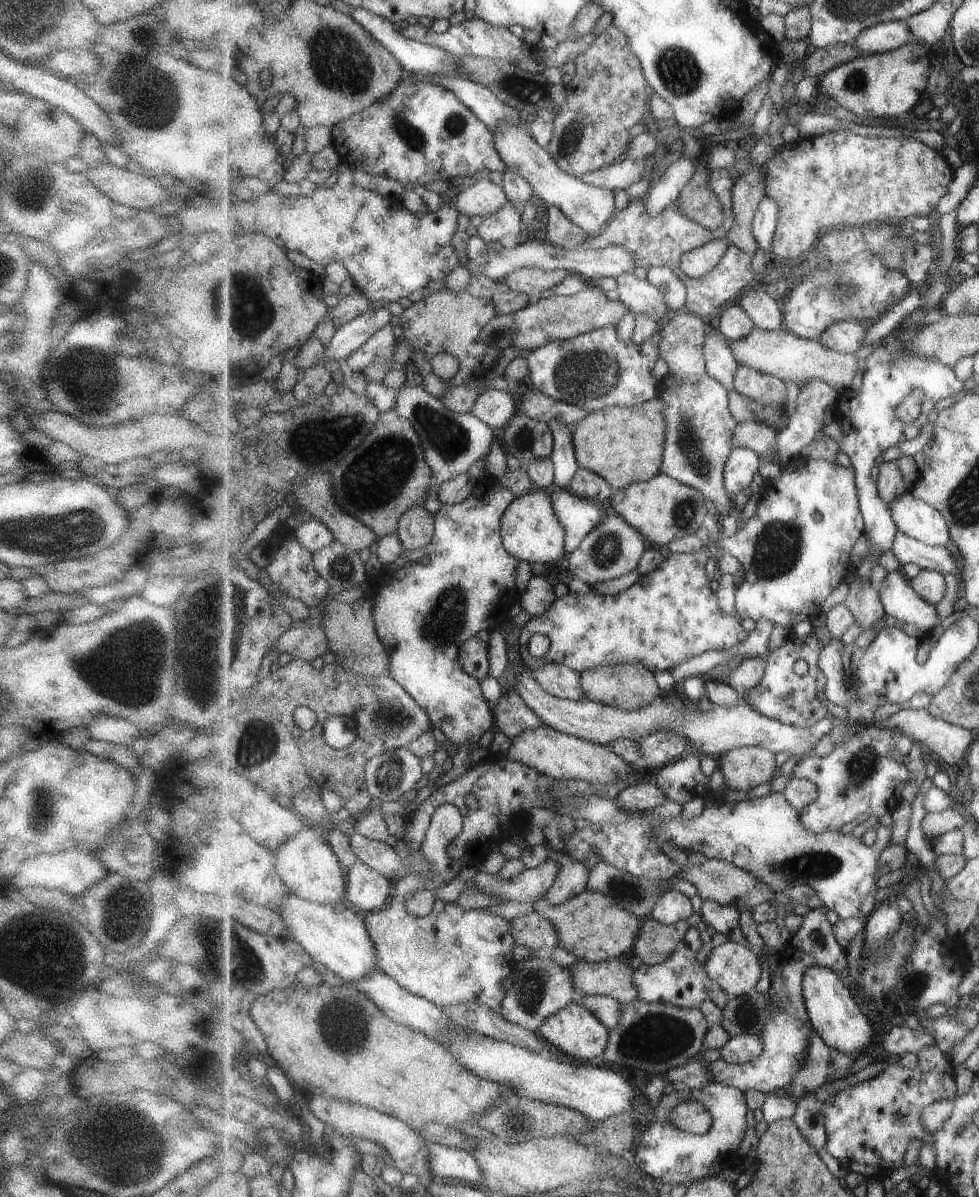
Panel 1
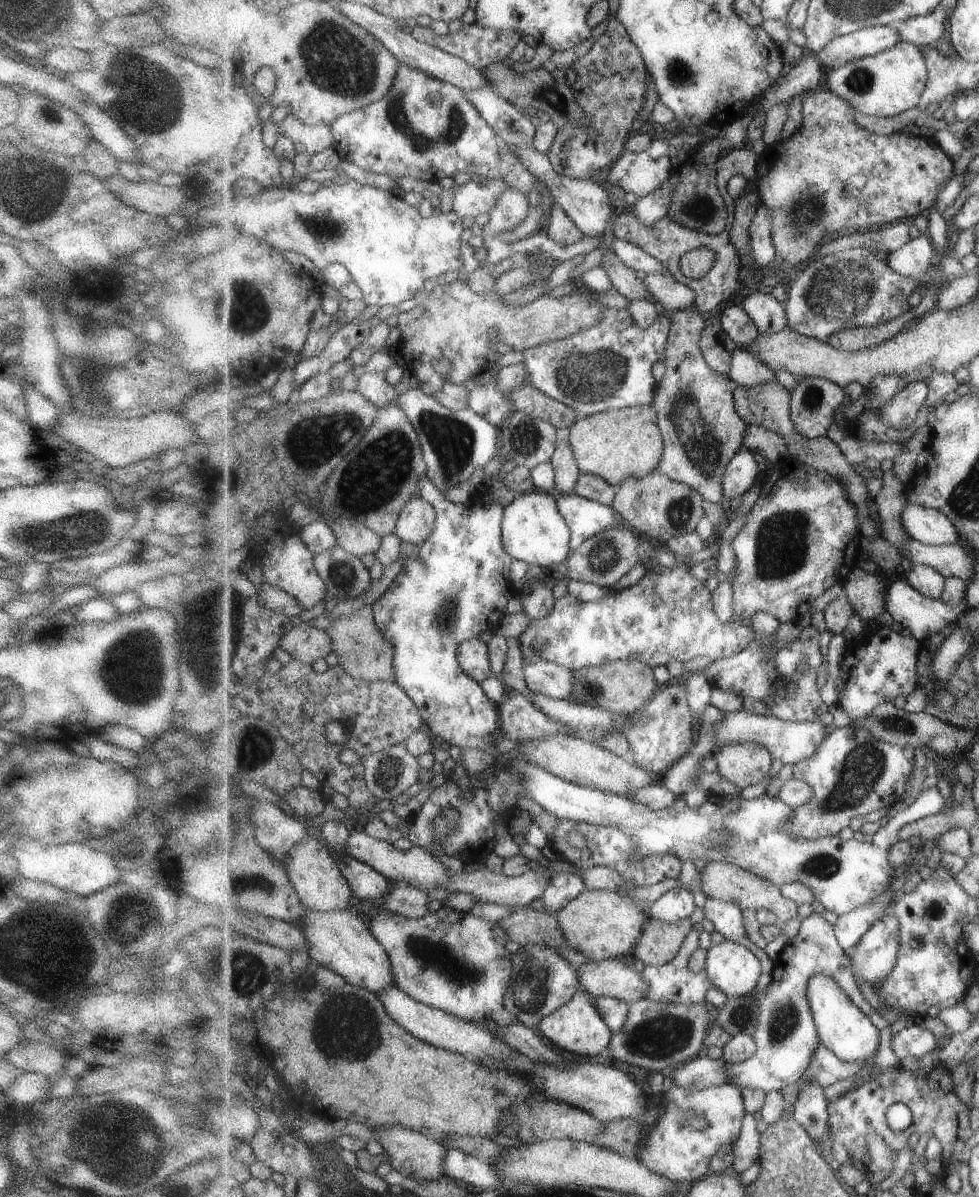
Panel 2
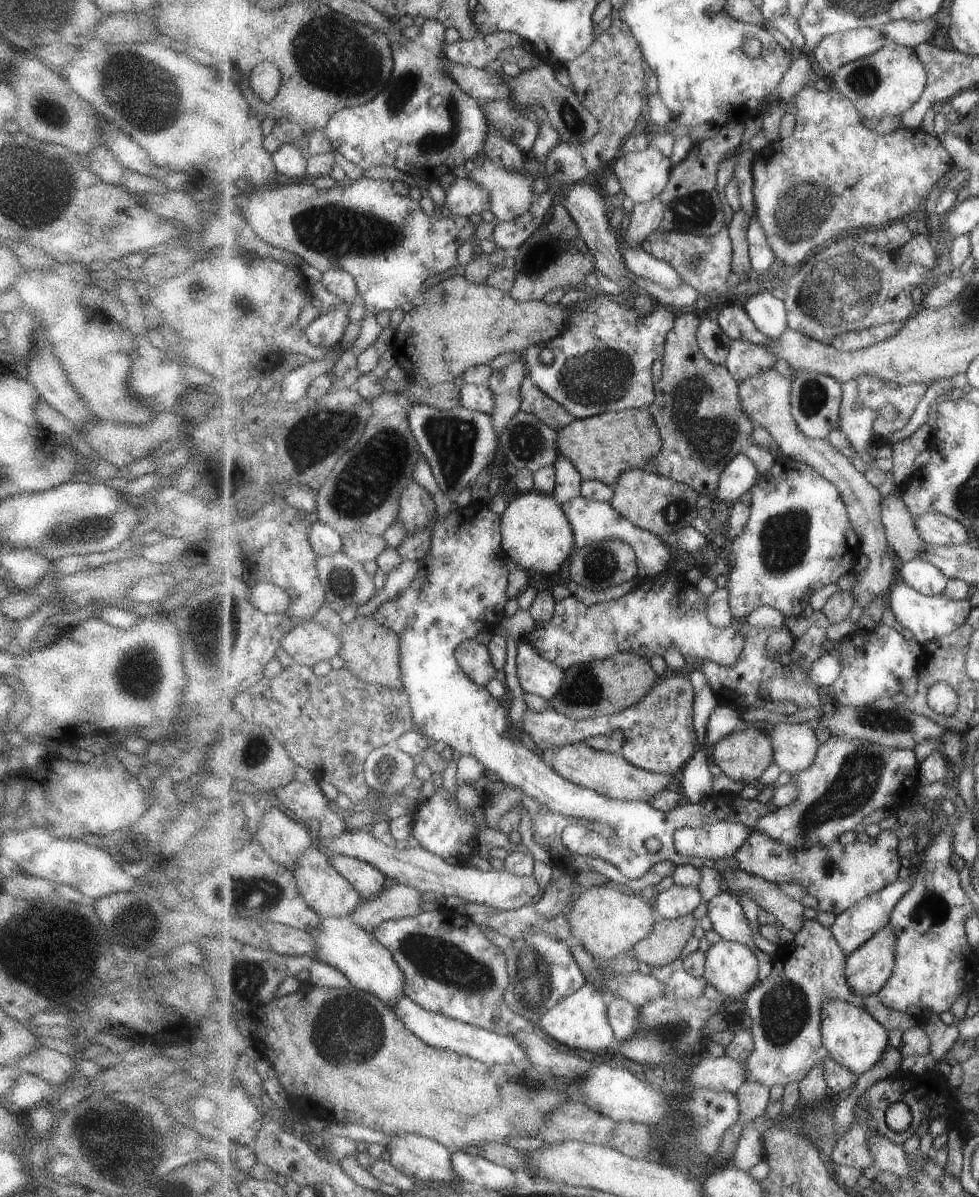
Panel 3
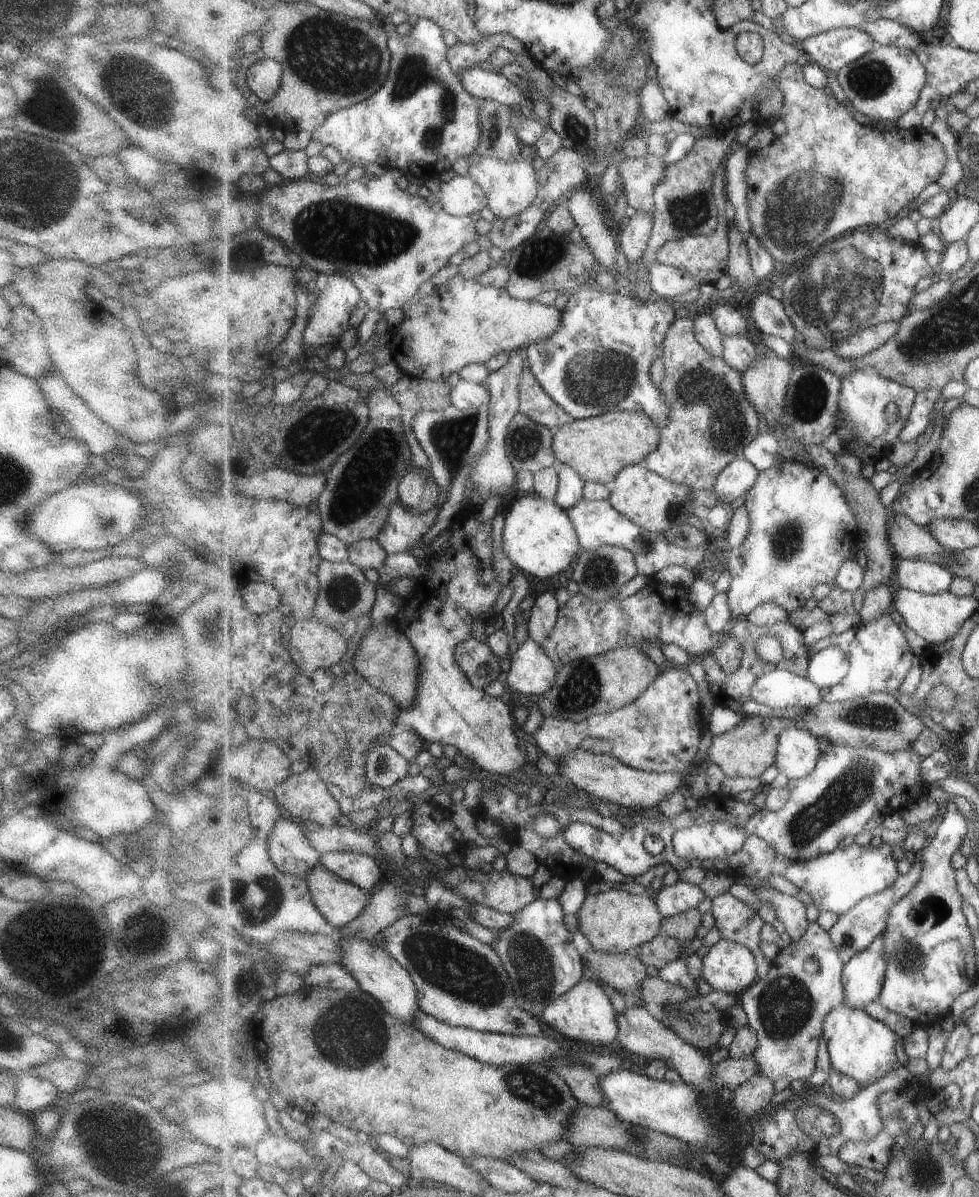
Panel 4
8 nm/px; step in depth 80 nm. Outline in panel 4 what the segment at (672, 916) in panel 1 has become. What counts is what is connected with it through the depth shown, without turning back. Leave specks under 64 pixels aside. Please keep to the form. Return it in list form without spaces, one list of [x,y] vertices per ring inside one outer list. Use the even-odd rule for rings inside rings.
[[[681,880],[671,886],[662,887],[654,895],[663,920],[697,909],[697,906],[706,897],[705,892],[699,885],[692,885]]]

